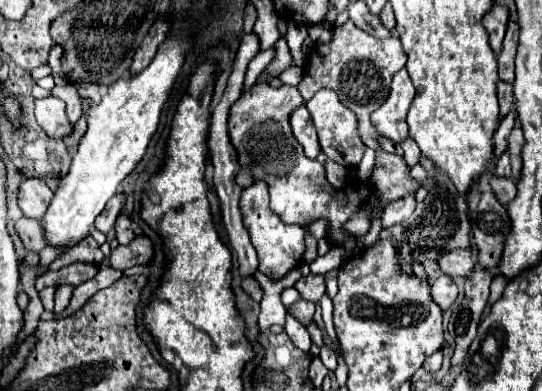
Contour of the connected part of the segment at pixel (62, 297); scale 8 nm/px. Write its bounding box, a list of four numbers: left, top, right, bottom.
[55,286,73,314]

